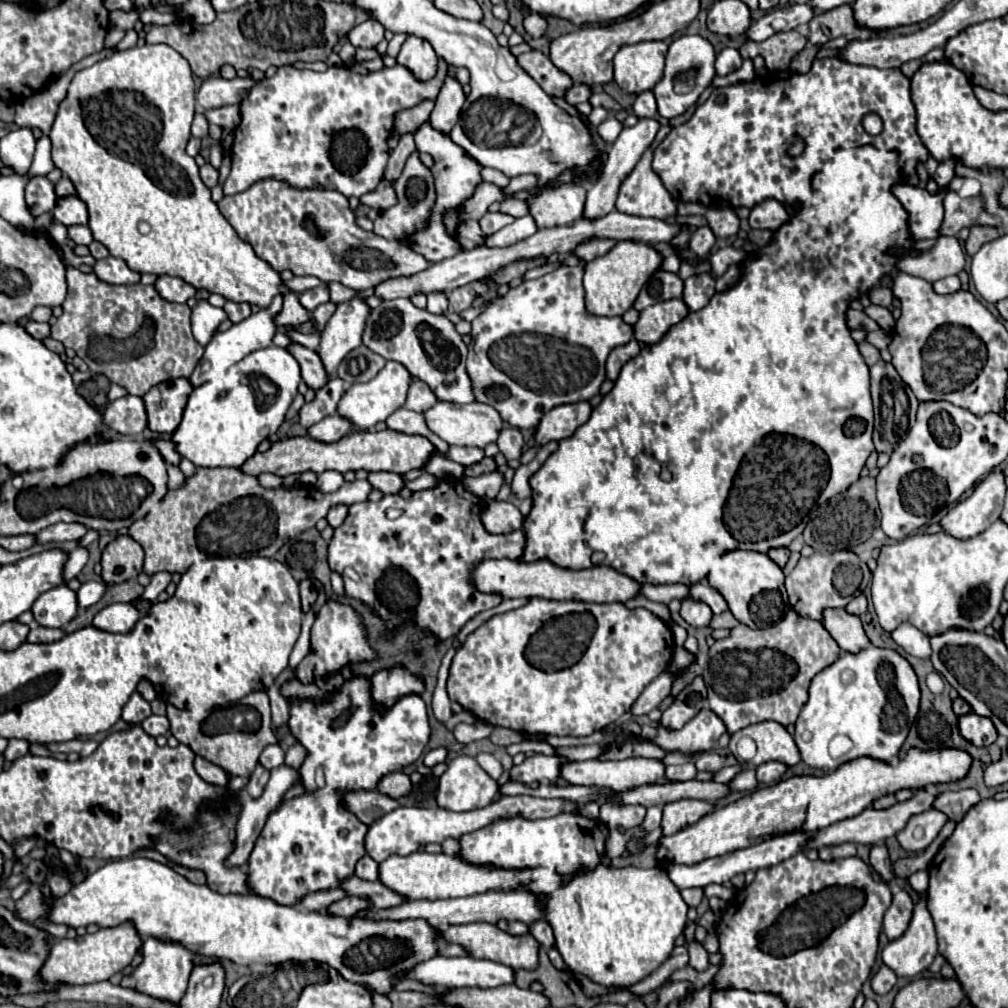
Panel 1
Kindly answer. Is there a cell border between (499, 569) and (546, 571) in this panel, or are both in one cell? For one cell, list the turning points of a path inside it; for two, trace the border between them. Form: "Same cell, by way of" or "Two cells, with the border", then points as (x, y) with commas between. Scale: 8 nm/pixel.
Same cell, by way of (523, 572)

